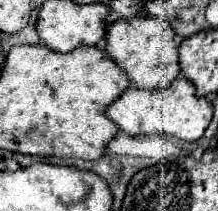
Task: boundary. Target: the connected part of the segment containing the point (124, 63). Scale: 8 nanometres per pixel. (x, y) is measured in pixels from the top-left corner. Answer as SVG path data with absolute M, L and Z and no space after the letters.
M135 16L129 20L117 20L107 26L105 34L105 52L107 56L121 66L129 76L129 82L137 88L167 88L179 74L177 62L179 38L175 36L169 22L155 16Z

